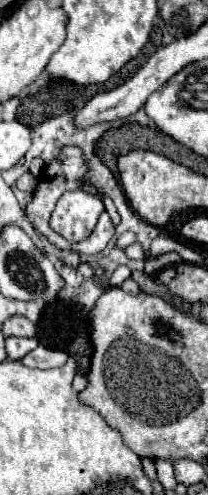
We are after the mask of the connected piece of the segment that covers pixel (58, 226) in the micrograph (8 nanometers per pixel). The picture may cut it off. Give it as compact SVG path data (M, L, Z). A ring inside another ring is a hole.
M82 189L66 191L52 211L50 227L66 241L76 243L92 233L102 211L104 205L98 195L86 193Z

